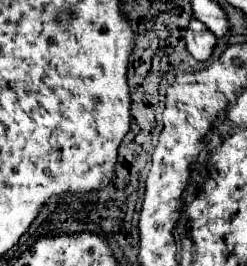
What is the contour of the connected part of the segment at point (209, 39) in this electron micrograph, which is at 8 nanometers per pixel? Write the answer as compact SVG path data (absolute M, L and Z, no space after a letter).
M192 19L186 33L186 47L190 55L196 61L206 61L212 55L214 45L216 45L216 37L210 33L210 29L202 25L198 19Z

